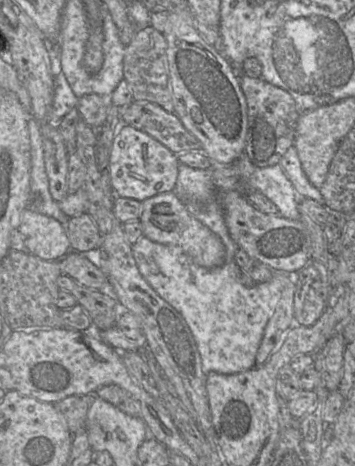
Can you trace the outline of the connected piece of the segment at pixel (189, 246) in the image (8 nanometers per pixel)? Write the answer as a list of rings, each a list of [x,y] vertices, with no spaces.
[[[174,192],[144,200],[139,222],[143,236],[153,242],[180,247],[199,266],[214,268],[225,262],[225,246],[220,237],[191,215]]]

